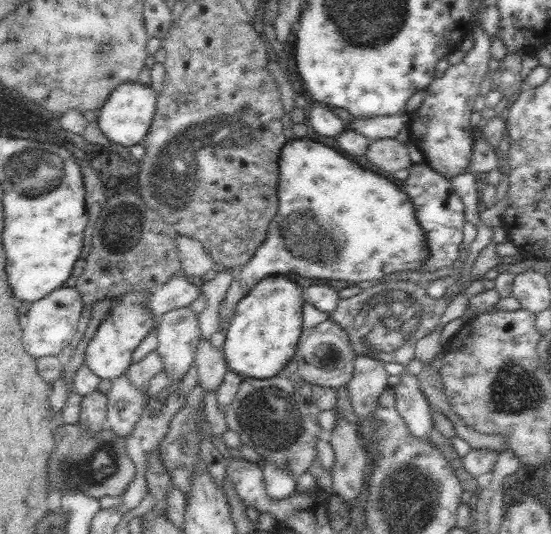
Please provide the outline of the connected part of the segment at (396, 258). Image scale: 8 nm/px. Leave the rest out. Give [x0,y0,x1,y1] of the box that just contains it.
[219,138,429,333]

